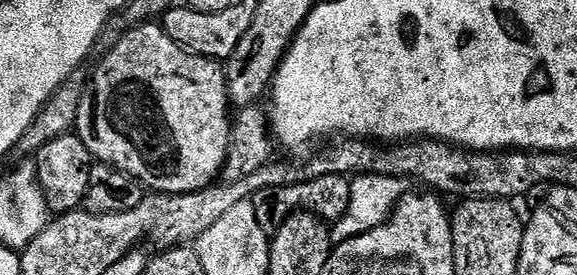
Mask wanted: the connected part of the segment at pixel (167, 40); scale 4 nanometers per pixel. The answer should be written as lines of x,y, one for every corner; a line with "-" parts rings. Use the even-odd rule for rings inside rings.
156,22
129,28
103,55
104,61
83,89
74,129
93,161
122,170
156,194
177,196
215,185
233,126
230,112
228,116
230,101
224,68
217,61
179,48

